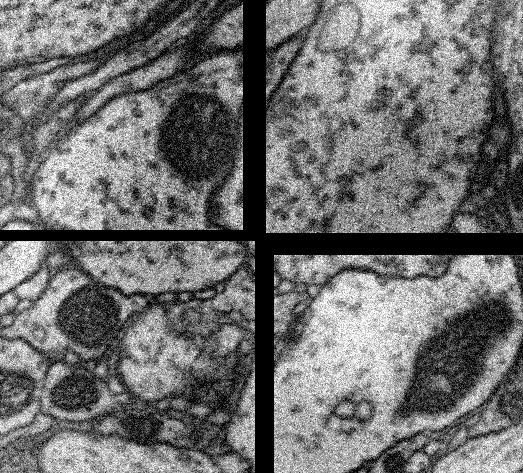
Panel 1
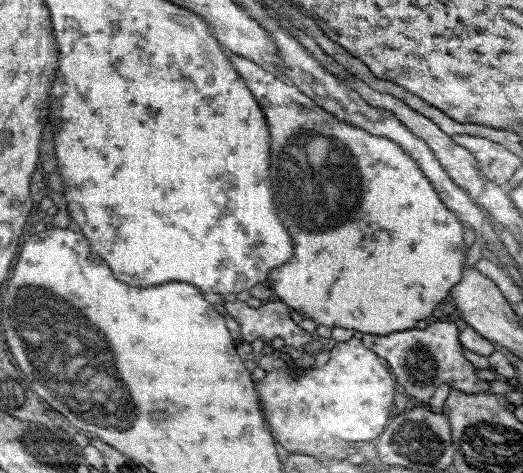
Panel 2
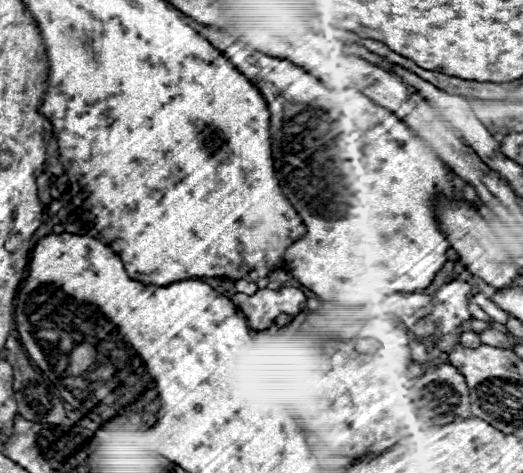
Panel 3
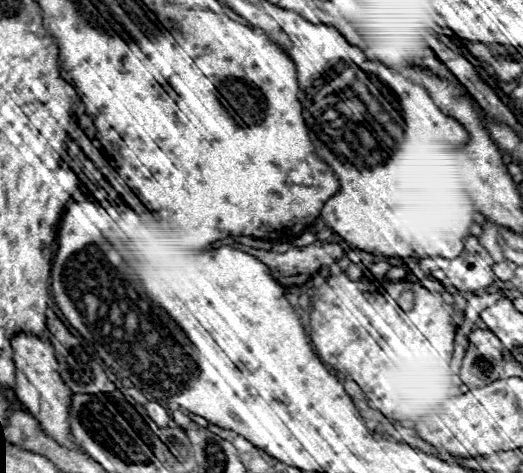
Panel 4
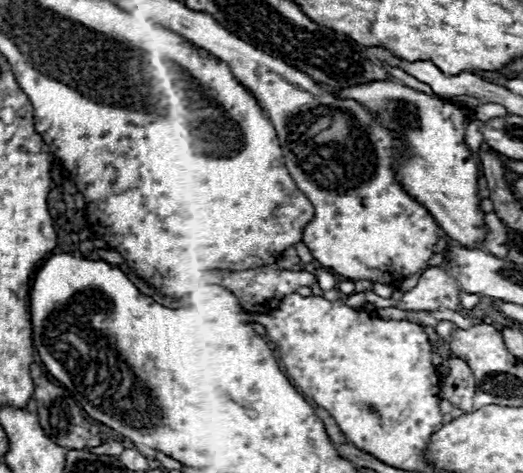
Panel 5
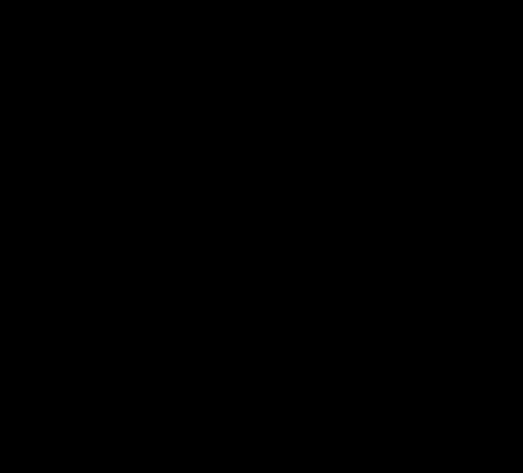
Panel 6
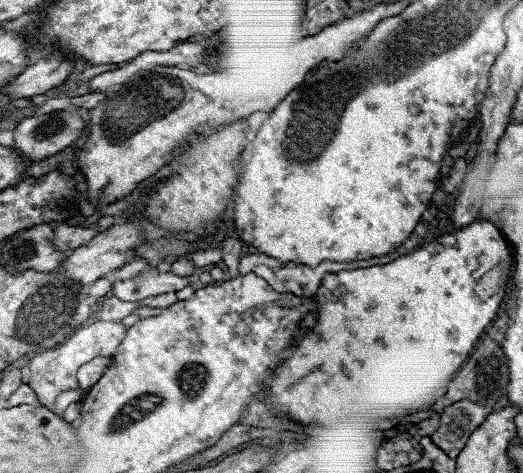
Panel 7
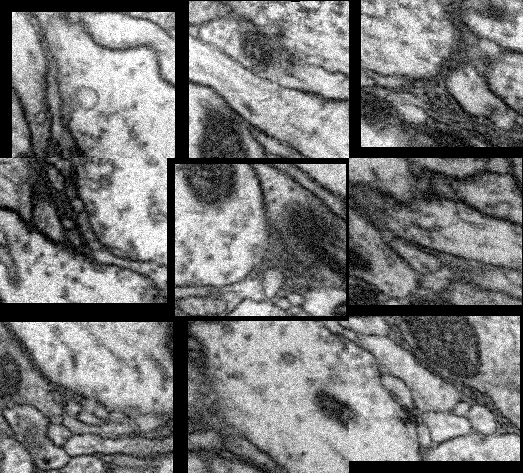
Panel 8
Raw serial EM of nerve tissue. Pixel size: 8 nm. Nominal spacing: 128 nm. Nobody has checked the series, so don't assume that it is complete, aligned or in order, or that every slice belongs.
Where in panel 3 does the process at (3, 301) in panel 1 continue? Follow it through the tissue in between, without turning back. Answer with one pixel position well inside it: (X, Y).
(518, 332)

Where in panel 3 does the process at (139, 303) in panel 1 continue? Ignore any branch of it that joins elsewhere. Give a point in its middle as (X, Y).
(436, 317)

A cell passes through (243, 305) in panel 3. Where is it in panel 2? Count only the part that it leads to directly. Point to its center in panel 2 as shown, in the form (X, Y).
(272, 320)

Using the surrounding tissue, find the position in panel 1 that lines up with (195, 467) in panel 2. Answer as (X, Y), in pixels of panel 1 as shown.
(319, 456)

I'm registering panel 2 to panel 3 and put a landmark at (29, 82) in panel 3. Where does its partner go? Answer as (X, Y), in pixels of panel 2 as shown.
(30, 76)

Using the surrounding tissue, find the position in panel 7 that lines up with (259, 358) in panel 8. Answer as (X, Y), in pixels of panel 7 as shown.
(255, 329)

